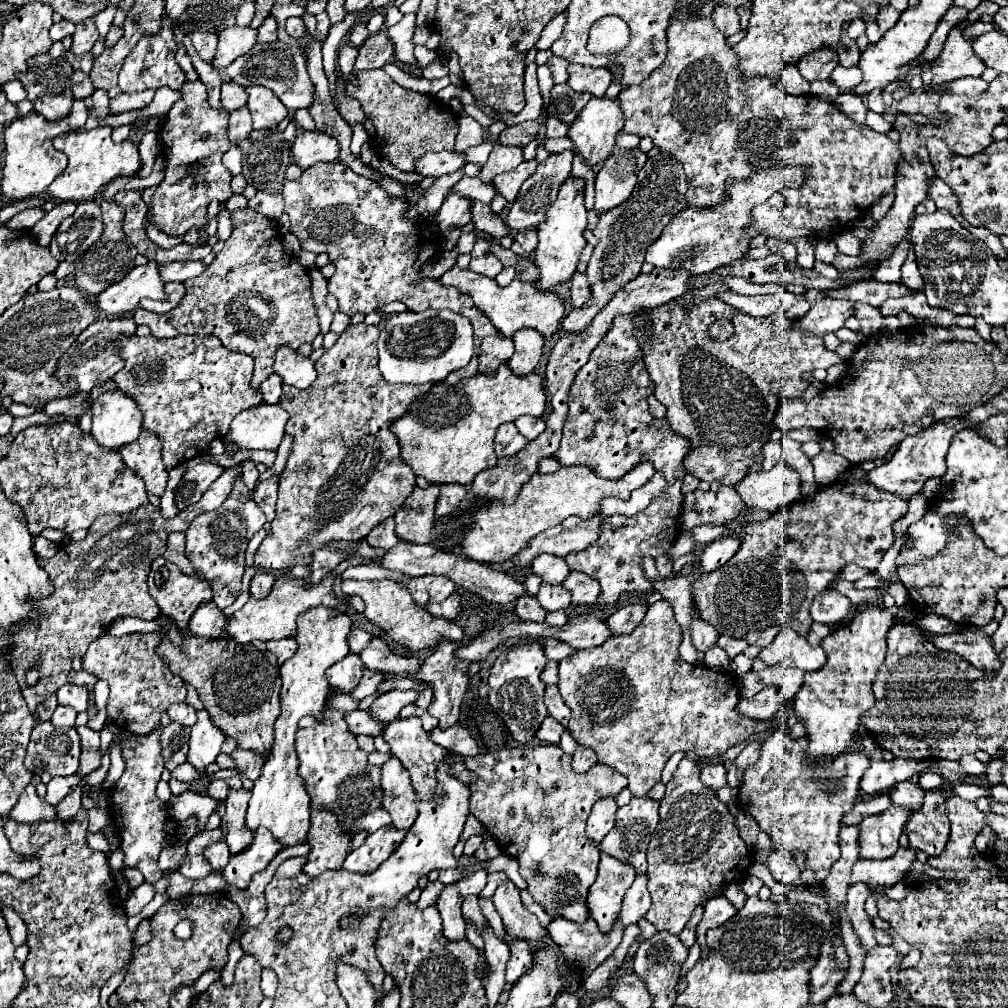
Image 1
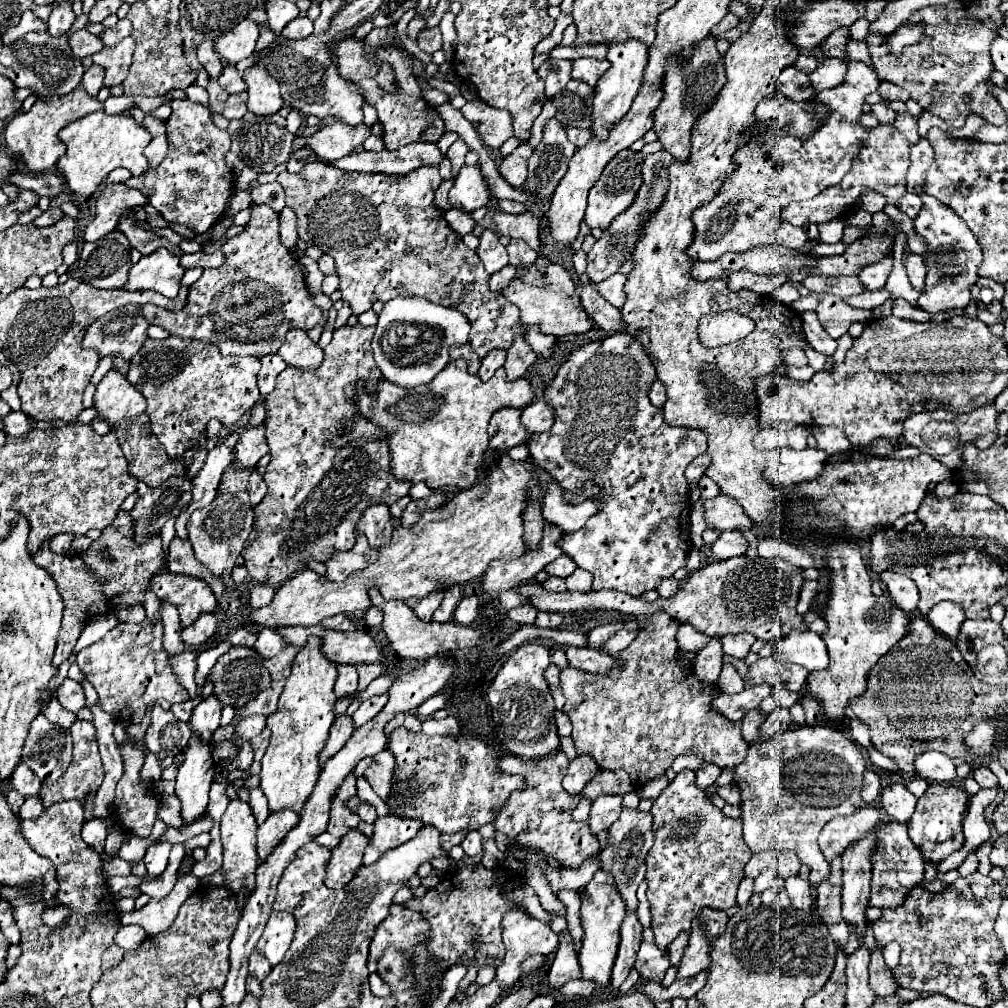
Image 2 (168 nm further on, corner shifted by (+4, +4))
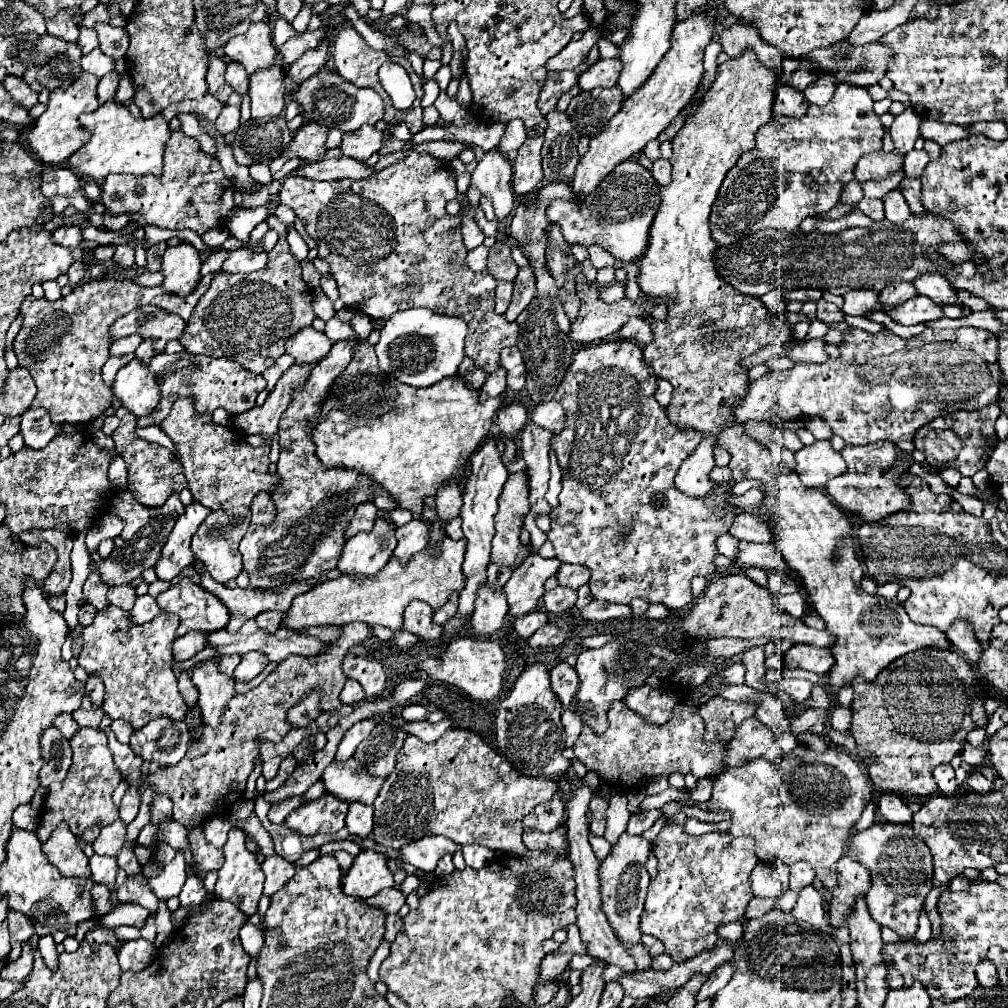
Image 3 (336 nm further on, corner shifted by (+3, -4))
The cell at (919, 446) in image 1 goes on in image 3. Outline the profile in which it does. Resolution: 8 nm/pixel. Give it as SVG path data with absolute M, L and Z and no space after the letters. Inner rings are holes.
M993 402L993 404L989 404L989 406L985 406L985 408L979 408L979 410L973 410L973 412L955 412L955 414L937 418L937 420L925 424L925 426L917 432L913 444L915 444L915 448L919 448L921 452L927 454L927 438L929 438L929 432L933 432L933 430L951 430L951 432L961 440L961 452L959 452L959 456L957 456L955 460L951 460L951 462L945 464L945 466L959 470L963 476L972 477L973 474L979 472L979 470L985 466L985 462L989 460L991 448L997 444L995 420L999 418L999 414L1001 414L999 404Z

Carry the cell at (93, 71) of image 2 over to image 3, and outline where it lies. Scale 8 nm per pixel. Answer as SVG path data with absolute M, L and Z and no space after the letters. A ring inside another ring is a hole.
M109 72L109 74L105 74L105 76L101 78L99 86L97 86L99 102L105 104L105 102L113 100L115 94L117 94L117 90L119 90L119 74L117 74L117 72Z

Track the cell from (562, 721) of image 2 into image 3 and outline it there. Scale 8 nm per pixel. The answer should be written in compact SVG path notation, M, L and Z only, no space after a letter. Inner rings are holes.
M563 710L561 718L563 718L565 732L567 732L567 746L571 748L571 746L575 744L575 740L579 738L579 734L581 734L581 726L583 726L583 724L581 724L581 720L577 718L577 714L571 712L571 710Z

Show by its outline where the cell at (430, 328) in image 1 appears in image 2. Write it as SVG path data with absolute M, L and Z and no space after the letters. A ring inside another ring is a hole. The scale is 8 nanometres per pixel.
M394 298L384 304L378 316L372 340L374 360L384 380L408 390L416 384L430 382L450 362L450 348L468 344L468 332L470 324L456 308L438 306L420 298Z

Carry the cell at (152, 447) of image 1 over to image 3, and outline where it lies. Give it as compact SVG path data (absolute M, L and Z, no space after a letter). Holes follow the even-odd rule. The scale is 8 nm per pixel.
M125 414L121 418L121 424L113 434L115 448L121 450L121 456L127 464L127 490L133 494L133 498L139 504L149 506L149 508L157 508L157 506L165 504L165 500L171 494L179 494L183 488L187 488L187 480L185 480L183 466L181 466L179 458L175 458L171 450L167 450L159 444L141 440L135 434L135 426L137 426L137 416Z

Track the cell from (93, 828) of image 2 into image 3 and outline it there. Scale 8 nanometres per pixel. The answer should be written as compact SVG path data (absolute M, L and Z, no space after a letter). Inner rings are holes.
M95 854L91 860L89 860L89 866L91 866L91 870L93 870L93 874L91 874L91 880L95 882L95 884L105 884L105 886L109 886L111 890L117 886L117 870L119 870L119 866L117 866L117 860L113 858L113 856L99 856L99 854Z

